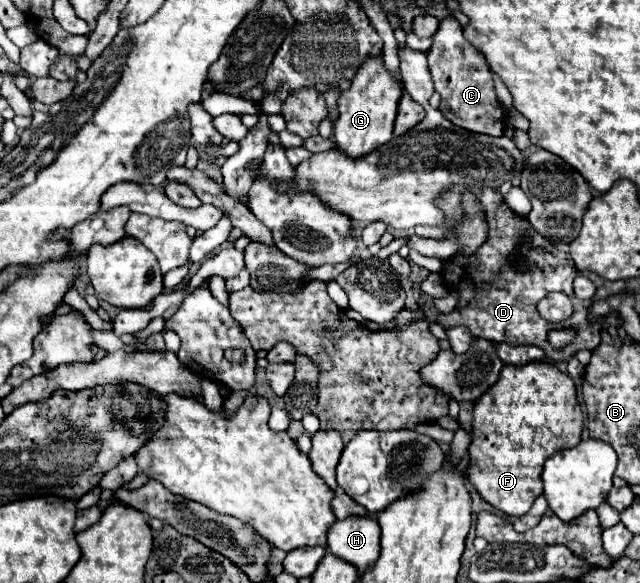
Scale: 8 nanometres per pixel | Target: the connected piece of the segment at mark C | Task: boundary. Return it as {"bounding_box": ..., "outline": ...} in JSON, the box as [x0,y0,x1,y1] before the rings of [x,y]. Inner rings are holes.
{"bounding_box":[427,16,505,136],"outline":[[[445,16],[439,30],[433,36],[433,46],[427,54],[429,70],[435,82],[435,90],[441,94],[441,112],[455,126],[489,134],[503,136],[505,132],[505,108],[499,104],[493,84],[493,74],[485,64],[485,58],[463,38],[463,28],[453,16]]]}

